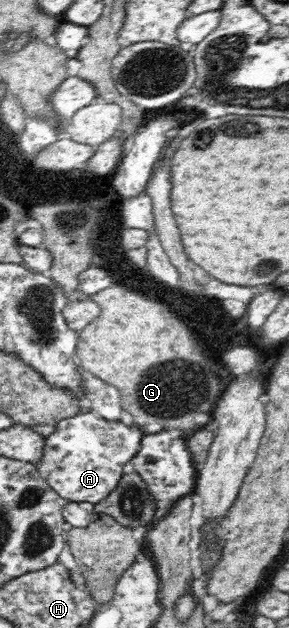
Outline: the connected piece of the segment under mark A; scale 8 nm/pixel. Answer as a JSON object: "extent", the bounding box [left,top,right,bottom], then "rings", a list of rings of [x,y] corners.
{"extent":[36,410,144,504],"rings":[[[92,410],[60,420],[55,431],[44,438],[44,454],[36,464],[40,475],[64,499],[72,502],[90,502],[96,504],[106,499],[116,488],[124,472],[128,470],[130,460],[140,448],[140,440],[144,432],[138,425],[127,426],[122,421],[110,421],[102,418]]]}

